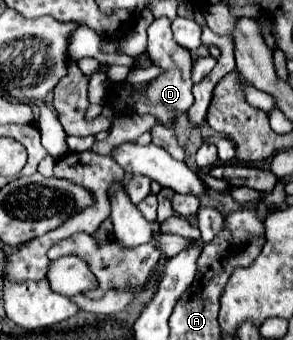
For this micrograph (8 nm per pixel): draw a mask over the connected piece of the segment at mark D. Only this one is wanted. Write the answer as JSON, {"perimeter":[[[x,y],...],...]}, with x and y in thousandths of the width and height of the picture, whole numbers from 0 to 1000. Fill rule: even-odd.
{"perimeter":[[[546,50],[526,56],[526,68],[505,79],[505,138],[498,138],[498,162],[505,174],[519,174],[519,191],[546,197],[553,215],[505,238],[491,256],[505,256],[505,291],[491,291],[491,303],[457,303],[457,326],[471,338],[519,338],[539,350],[539,368],[512,379],[519,391],[519,421],[567,432],[567,444],[594,462],[594,468],[628,468],[628,438],[608,426],[601,415],[601,391],[594,391],[594,362],[608,350],[608,338],[635,332],[655,309],[655,238],[648,238],[648,156],[614,138],[594,109],[587,109],[587,85],[580,85],[580,56],[573,50]]]}

